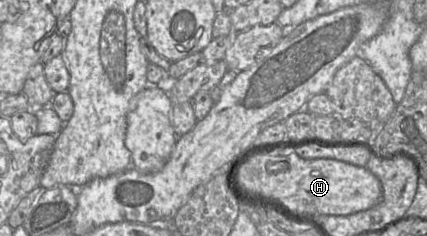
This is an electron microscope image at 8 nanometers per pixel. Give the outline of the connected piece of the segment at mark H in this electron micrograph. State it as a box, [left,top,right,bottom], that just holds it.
[238,153,382,215]

